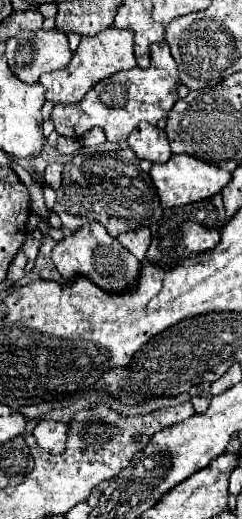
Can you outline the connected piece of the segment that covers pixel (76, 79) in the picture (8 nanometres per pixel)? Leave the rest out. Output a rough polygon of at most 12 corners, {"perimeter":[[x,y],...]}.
{"perimeter":[[107,27],[39,83],[75,103],[101,79],[133,69],[135,33]]}

